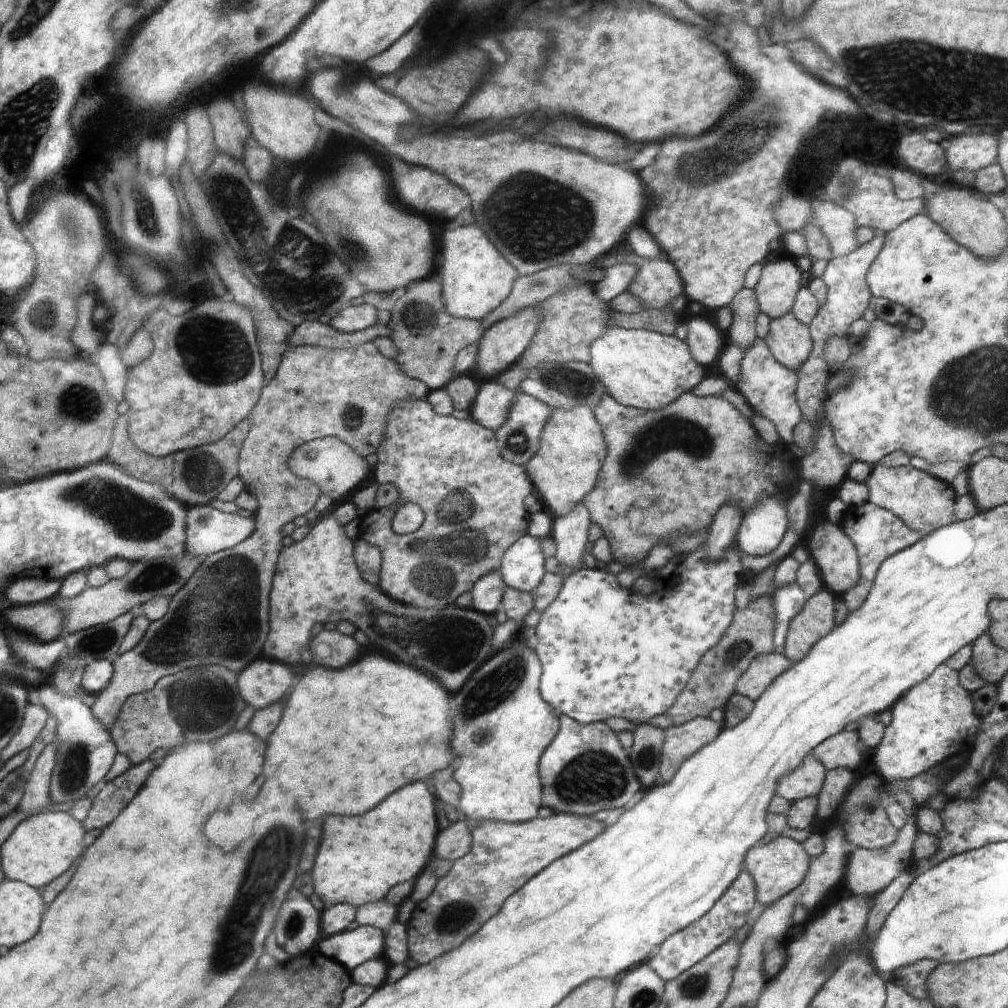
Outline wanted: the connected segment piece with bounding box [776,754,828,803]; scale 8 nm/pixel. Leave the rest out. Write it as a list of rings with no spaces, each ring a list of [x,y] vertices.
[[[812,754],[805,758],[805,764],[792,774],[786,774],[778,782],[776,794],[793,803],[803,798],[817,798],[824,788],[828,770],[824,763],[820,762]]]

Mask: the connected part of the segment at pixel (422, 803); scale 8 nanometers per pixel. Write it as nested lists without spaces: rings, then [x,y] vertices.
[[[422,782],[404,786],[402,790],[398,790],[398,794],[394,794],[394,798],[386,798],[386,802],[378,806],[378,810],[370,810],[370,814],[330,816],[324,822],[322,844],[318,848],[314,868],[312,868],[314,892],[324,902],[325,908],[340,903],[352,904],[357,908],[360,905],[380,902],[388,896],[386,892],[392,889],[392,886],[416,879],[416,876],[426,868],[432,856],[436,832],[438,832],[438,822],[434,810],[434,798]]]

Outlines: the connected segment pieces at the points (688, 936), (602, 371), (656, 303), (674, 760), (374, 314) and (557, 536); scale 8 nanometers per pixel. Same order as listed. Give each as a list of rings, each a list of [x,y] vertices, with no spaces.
[[[742,872],[742,878],[738,878],[738,882],[734,881],[730,885],[730,894],[726,894],[726,898],[718,902],[718,906],[713,906],[709,910],[710,914],[706,913],[706,918],[699,918],[692,925],[686,926],[684,930],[666,938],[662,946],[659,946],[654,958],[651,958],[647,964],[653,967],[666,982],[676,978],[681,972],[700,962],[702,958],[708,957],[746,924],[748,914],[756,904],[756,897],[753,875]]]
[[[611,326],[592,346],[592,360],[588,362],[596,378],[606,386],[606,392],[622,406],[642,410],[660,410],[672,404],[681,394],[691,392],[702,380],[704,367],[693,357],[689,343],[674,335],[665,335],[644,329]]]
[[[633,251],[624,254],[622,263],[638,264],[638,272],[636,272],[636,276],[632,278],[632,282],[630,282],[627,291],[630,292],[632,296],[635,296],[645,309],[666,308],[666,306],[670,304],[670,300],[674,300],[674,298],[682,292],[682,280],[680,280],[680,276],[678,276],[676,268],[674,268],[668,260],[664,255],[659,255],[658,258],[652,258],[652,260],[650,260],[650,258],[638,256],[638,254],[635,254]]]
[[[708,716],[664,729],[659,776],[668,783],[686,760],[720,736],[720,728]]]
[[[367,303],[360,306],[347,305],[340,312],[334,313],[328,322],[334,330],[343,333],[353,333],[366,330],[378,322],[378,310]]]
[[[578,504],[566,516],[558,516],[552,524],[551,537],[555,540],[555,557],[567,575],[582,567],[582,558],[589,541],[586,532],[591,524],[592,515],[583,504]]]

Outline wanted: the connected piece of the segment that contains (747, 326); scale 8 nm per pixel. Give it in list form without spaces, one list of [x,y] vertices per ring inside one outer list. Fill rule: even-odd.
[[[743,288],[729,307],[733,312],[733,321],[728,330],[728,337],[743,351],[748,350],[748,346],[752,346],[757,338],[755,328],[760,312],[755,289]]]

